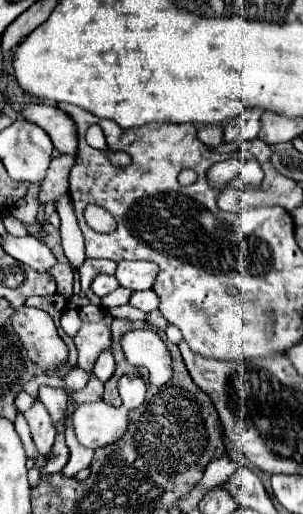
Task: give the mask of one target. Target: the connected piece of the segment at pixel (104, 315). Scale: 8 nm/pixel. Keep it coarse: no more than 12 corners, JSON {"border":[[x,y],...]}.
{"border":[[84,306],[72,338],[78,368],[92,372],[98,354],[110,348],[112,314]]}

